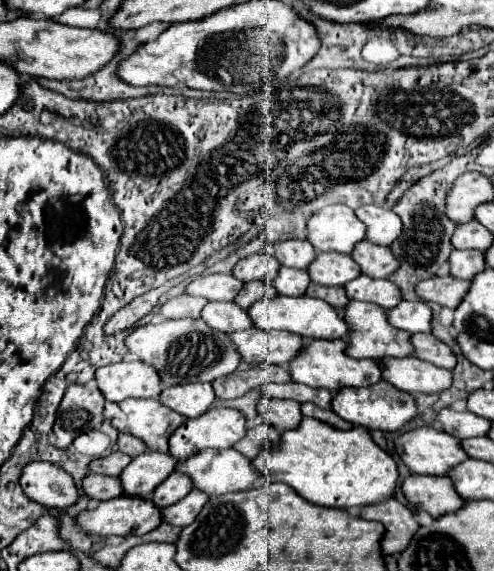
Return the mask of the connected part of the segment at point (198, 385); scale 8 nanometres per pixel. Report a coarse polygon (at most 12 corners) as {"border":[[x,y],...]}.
{"border":[[190,382],[162,390],[170,410],[196,418],[214,402],[210,384]]}

